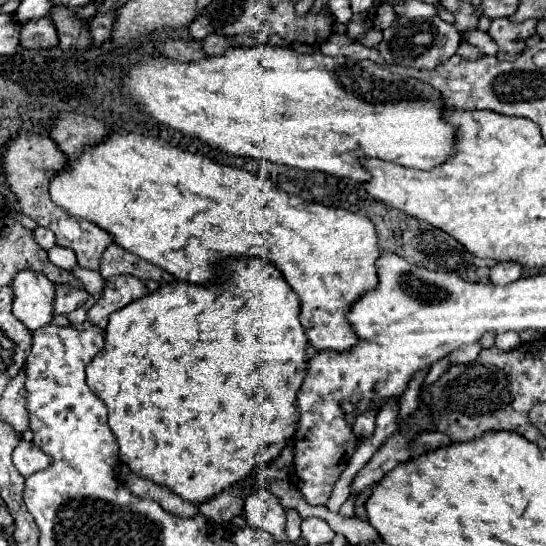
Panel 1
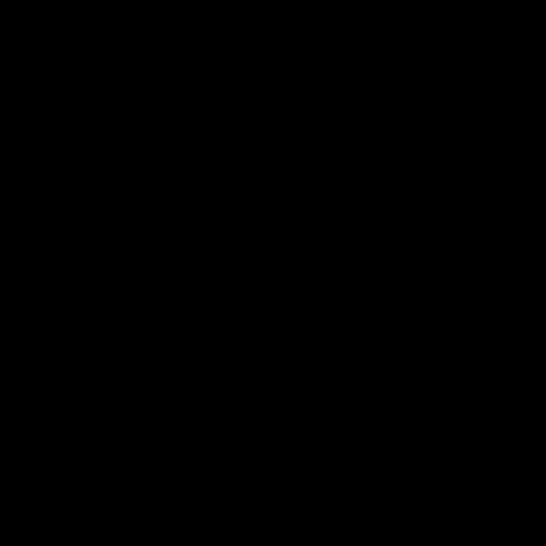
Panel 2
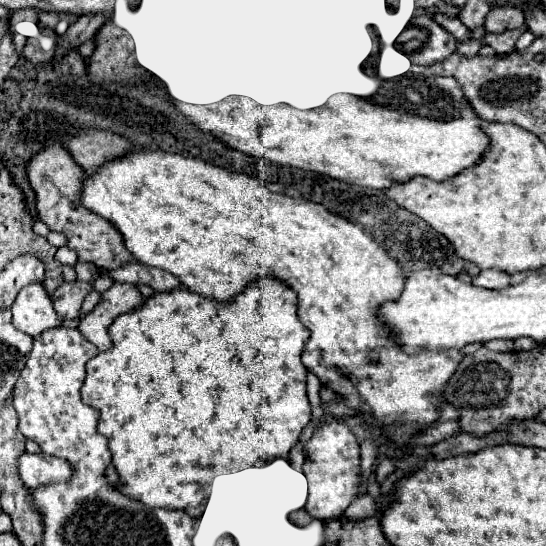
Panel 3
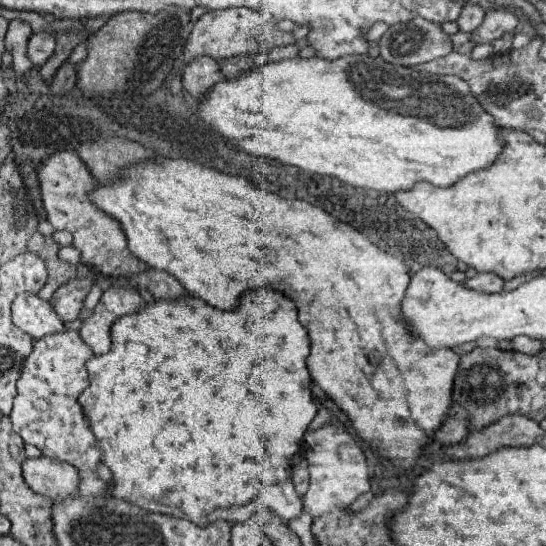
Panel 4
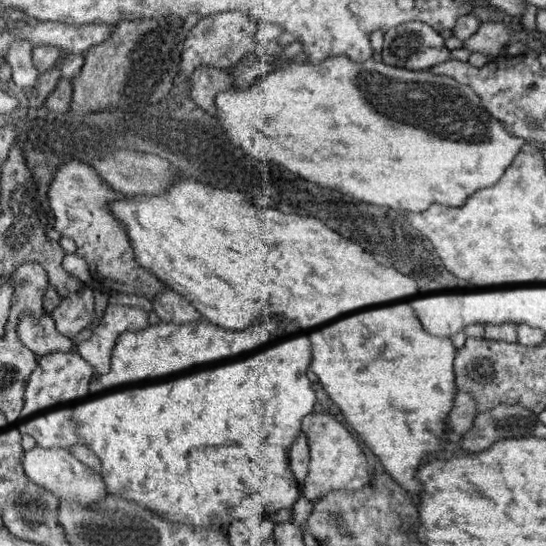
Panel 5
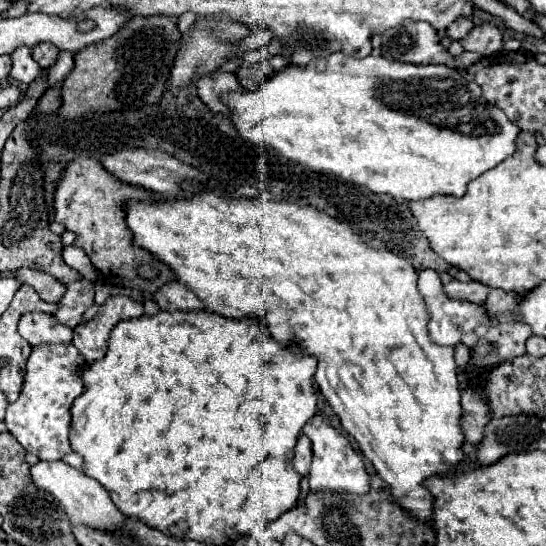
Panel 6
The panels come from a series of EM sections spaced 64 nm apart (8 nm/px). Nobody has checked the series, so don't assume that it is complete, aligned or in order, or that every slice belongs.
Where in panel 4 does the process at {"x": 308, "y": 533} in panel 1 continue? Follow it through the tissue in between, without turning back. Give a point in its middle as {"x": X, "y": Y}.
{"x": 197, "y": 410}

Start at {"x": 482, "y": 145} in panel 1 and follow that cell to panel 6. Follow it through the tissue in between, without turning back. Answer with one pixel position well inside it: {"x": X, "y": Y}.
{"x": 504, "y": 234}

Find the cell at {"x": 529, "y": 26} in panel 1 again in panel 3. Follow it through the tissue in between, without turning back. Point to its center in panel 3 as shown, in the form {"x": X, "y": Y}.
{"x": 504, "y": 43}

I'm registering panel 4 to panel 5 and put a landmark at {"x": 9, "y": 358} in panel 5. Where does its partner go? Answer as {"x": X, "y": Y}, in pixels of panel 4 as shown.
{"x": 5, "y": 344}

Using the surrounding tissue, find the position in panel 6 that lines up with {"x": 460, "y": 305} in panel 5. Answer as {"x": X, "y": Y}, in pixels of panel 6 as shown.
{"x": 464, "y": 318}

